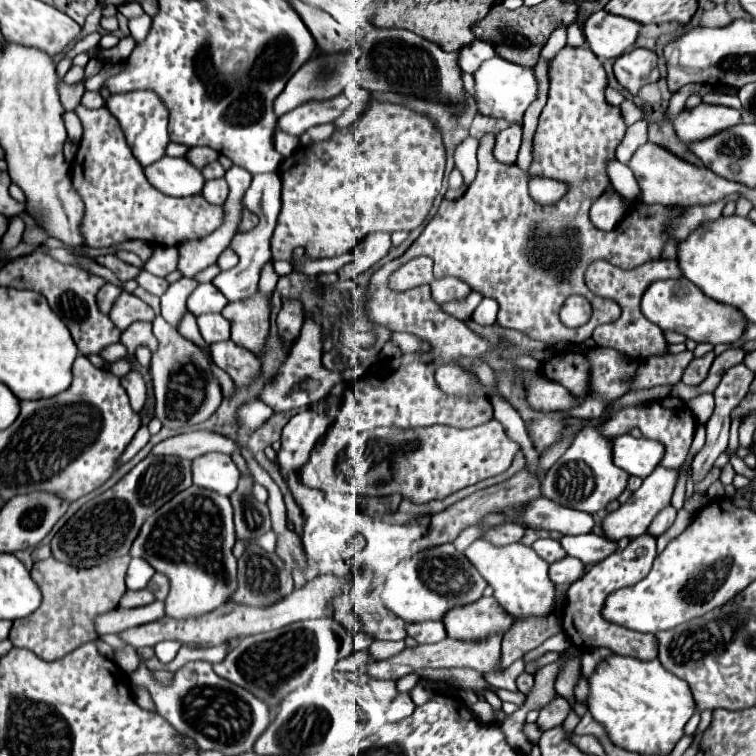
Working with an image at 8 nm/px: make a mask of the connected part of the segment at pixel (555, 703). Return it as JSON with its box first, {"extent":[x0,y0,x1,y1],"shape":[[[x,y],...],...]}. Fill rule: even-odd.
{"extent":[537,695,569,731],"shape":[[[555,695],[555,699],[551,703],[547,703],[541,711],[539,711],[539,719],[537,719],[537,725],[541,731],[547,731],[551,727],[557,727],[565,721],[569,713],[569,703],[565,697],[561,695]]]}

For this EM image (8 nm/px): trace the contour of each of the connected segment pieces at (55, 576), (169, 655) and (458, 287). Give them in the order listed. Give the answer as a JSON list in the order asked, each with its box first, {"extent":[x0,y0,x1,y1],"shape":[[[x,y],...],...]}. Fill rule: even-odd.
[{"extent":[9,555,131,661],"shape":[[[125,555],[125,557],[109,559],[91,569],[71,567],[61,561],[55,561],[53,557],[45,561],[37,561],[31,569],[31,577],[37,581],[43,593],[43,603],[37,609],[37,613],[31,613],[21,621],[13,621],[9,641],[15,647],[33,651],[43,661],[61,659],[67,653],[75,651],[77,647],[95,641],[99,637],[93,623],[95,617],[115,609],[119,605],[119,599],[127,591],[125,571],[129,561],[131,557]]]},{"extent":[155,641,181,663],"shape":[[[165,641],[165,643],[159,643],[155,647],[155,655],[159,659],[163,659],[165,663],[169,663],[169,661],[175,659],[175,655],[177,655],[179,649],[181,649],[181,643],[179,641]]]},{"extent":[431,277,471,305],"shape":[[[447,277],[447,279],[437,279],[431,283],[431,293],[433,293],[433,301],[437,301],[439,305],[445,305],[449,301],[461,301],[471,293],[471,287],[465,281]]]}]

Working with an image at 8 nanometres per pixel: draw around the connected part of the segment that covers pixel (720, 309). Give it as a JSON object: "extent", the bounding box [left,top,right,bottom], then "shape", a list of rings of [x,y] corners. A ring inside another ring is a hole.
{"extent":[641,277,747,343],"shape":[[[685,277],[653,283],[641,299],[641,311],[651,323],[659,325],[663,331],[683,333],[697,343],[735,343],[743,337],[747,325],[747,319],[739,309],[709,299],[695,283]]]}

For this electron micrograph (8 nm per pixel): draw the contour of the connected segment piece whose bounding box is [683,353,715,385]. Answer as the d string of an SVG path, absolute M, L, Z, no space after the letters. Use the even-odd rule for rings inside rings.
M707 353L707 355L699 357L699 359L693 359L689 363L689 367L685 369L685 373L683 373L683 381L687 385L699 385L707 377L707 371L709 371L713 359L715 359L713 353Z

